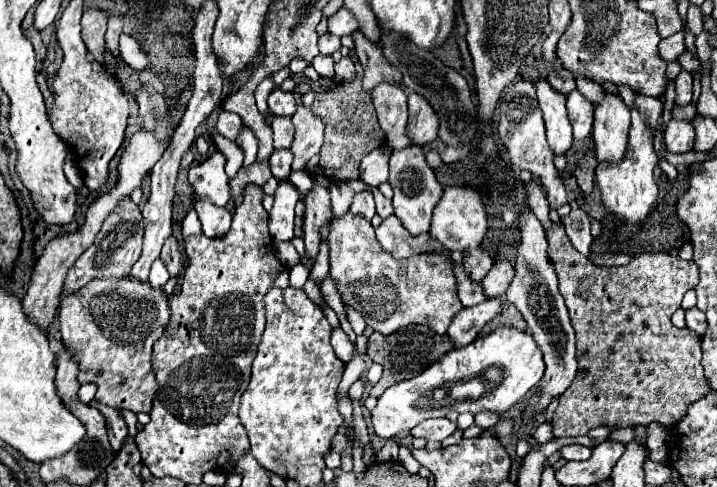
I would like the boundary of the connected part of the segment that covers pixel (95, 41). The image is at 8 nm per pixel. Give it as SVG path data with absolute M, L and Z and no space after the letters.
M86 9L82 15L82 39L94 57L94 61L102 63L104 53L104 33L106 33L106 11L102 9Z

